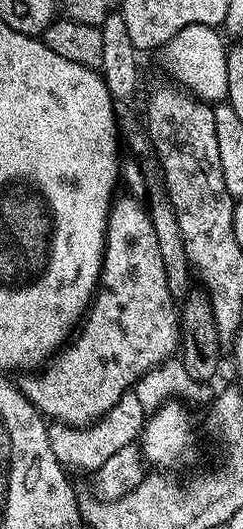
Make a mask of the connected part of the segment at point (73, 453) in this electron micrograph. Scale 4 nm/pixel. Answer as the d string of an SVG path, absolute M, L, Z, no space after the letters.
M130 390L123 393L119 402L115 402L115 406L111 406L111 410L107 410L107 414L92 426L72 428L69 424L50 423L51 450L55 450L55 458L66 465L77 463L81 468L95 470L103 466L103 462L107 462L107 458L111 458L115 450L134 443L140 437L146 419L146 410L143 406L139 406L136 391Z

